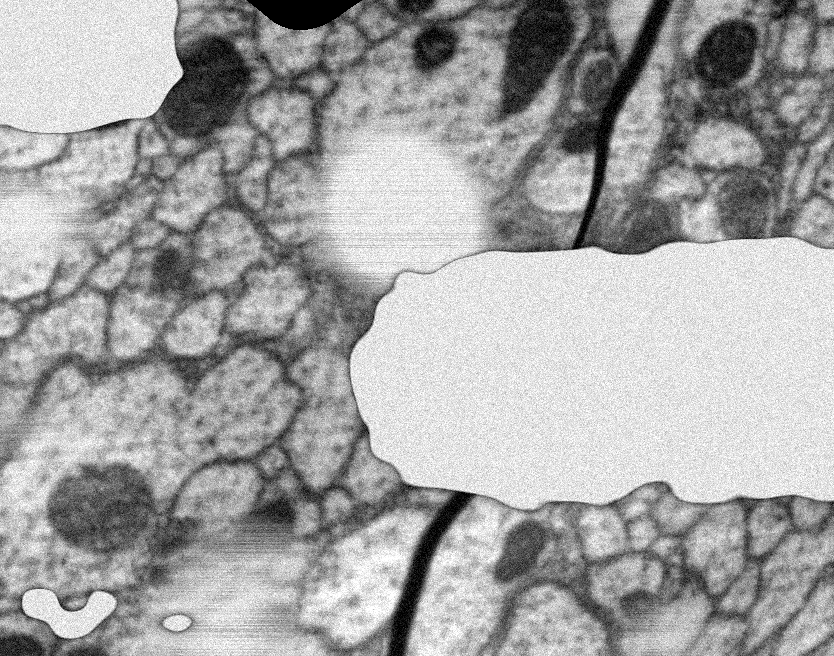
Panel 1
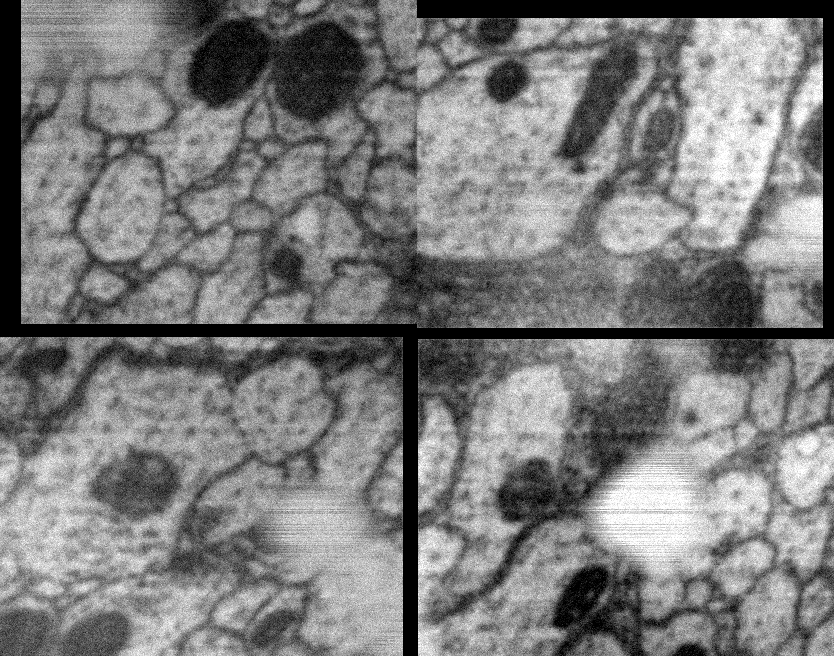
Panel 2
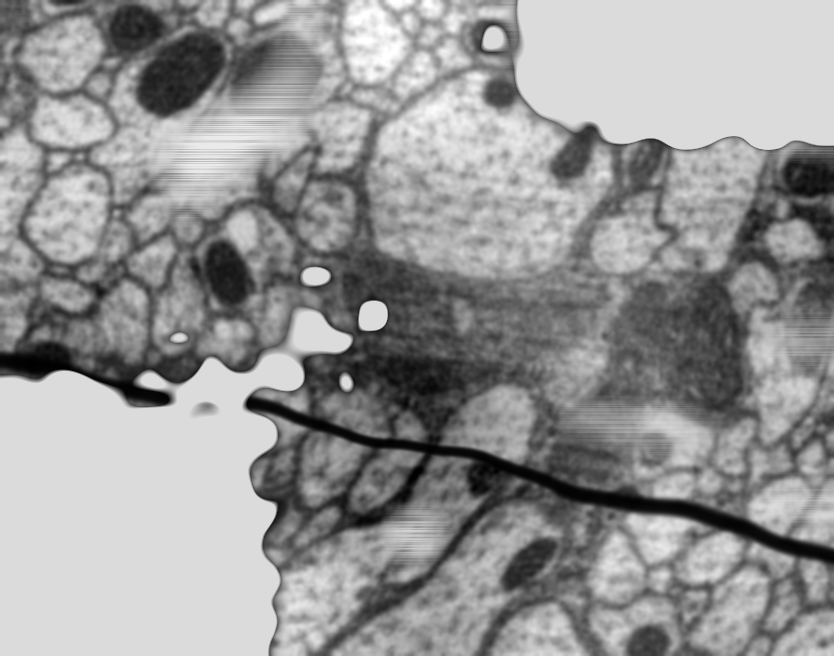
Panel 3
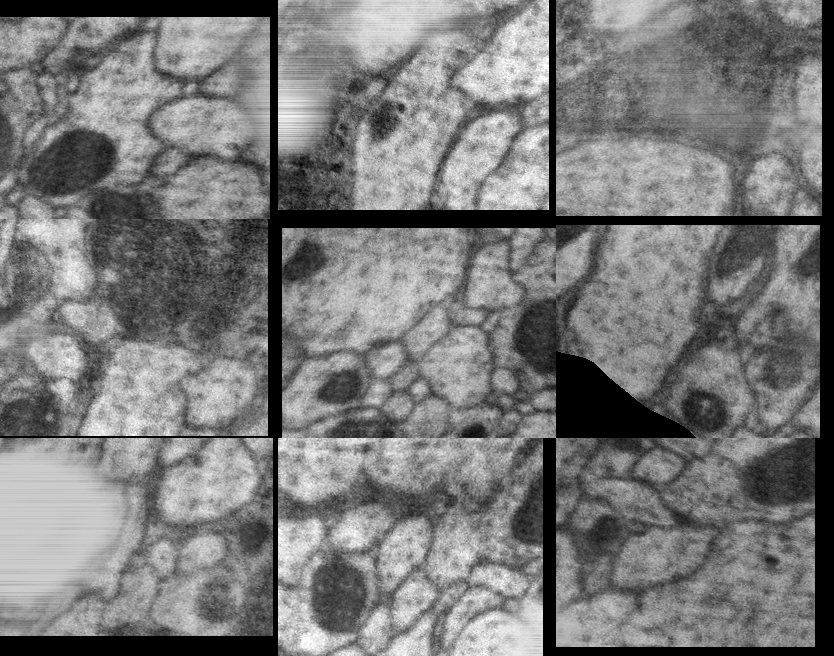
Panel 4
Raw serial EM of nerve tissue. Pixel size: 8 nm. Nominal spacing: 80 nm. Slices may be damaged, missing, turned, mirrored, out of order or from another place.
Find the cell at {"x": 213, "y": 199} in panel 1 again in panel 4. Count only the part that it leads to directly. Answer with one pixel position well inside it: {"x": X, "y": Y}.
{"x": 16, "y": 44}

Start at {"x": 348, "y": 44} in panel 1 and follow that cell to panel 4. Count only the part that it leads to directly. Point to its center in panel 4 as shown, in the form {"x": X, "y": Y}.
{"x": 432, "y": 327}

